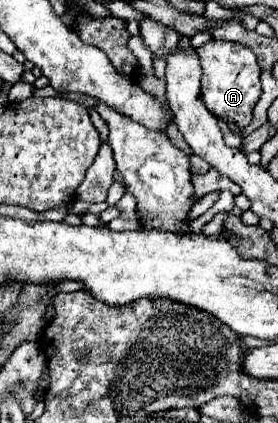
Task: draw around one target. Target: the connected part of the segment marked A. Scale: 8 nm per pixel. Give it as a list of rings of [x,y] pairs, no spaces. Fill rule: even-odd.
[[[212,39],[196,49],[200,63],[202,63],[202,101],[210,113],[214,113],[220,121],[226,125],[236,125],[238,129],[244,129],[252,121],[254,105],[258,103],[262,95],[260,87],[260,67],[256,61],[256,55],[232,41],[218,41]]]

